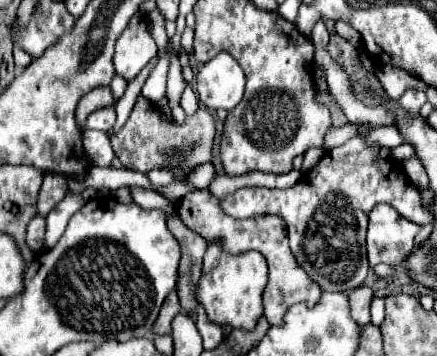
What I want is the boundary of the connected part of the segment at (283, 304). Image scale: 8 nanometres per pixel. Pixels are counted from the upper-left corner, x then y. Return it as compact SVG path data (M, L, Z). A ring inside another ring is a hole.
M208 190L186 194L178 202L176 214L192 232L200 234L208 244L218 242L228 254L242 254L242 252L256 250L268 260L270 280L268 280L268 288L264 290L264 316L268 318L272 326L282 324L282 316L292 304L298 304L298 302L312 304L316 302L316 296L320 296L322 292L320 286L312 282L308 274L296 264L288 246L286 224L278 216L256 216L256 218L246 218L246 220L232 220L230 216L224 216L218 204L218 198L212 196Z

